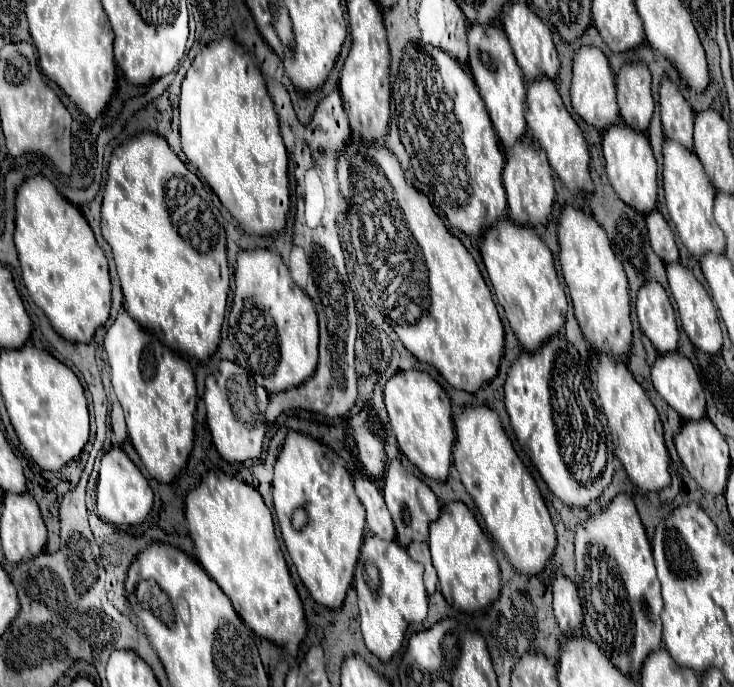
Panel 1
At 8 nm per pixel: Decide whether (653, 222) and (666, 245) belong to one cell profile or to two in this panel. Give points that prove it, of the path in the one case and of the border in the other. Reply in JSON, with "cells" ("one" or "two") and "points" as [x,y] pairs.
{"cells":"one","points":[[665,233]]}

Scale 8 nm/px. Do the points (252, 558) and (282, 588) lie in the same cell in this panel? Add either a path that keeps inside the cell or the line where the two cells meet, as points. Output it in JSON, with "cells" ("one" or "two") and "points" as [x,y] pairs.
{"cells":"one","points":[[262,579]]}

